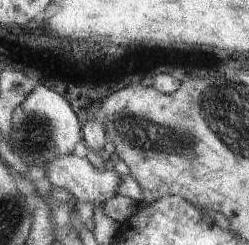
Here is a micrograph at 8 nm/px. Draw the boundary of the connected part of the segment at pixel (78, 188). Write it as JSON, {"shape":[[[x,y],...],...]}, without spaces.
{"shape":[[[74,153],[56,156],[50,160],[51,161],[47,162],[43,167],[40,167],[42,168],[42,173],[49,178],[51,184],[69,190],[69,192],[77,198],[78,202],[88,201],[95,205],[102,204],[103,206],[104,202],[118,195],[116,190],[118,190],[120,186],[120,176],[116,170],[98,170],[92,166],[92,163],[86,157],[80,158]]]}

